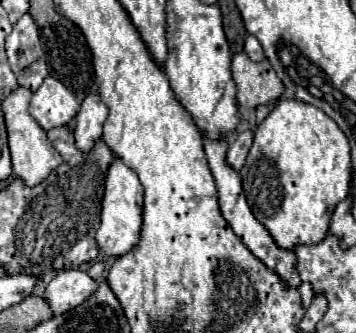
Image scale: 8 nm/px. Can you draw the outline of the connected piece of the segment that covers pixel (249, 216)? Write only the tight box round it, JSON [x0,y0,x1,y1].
[204,140,300,288]

